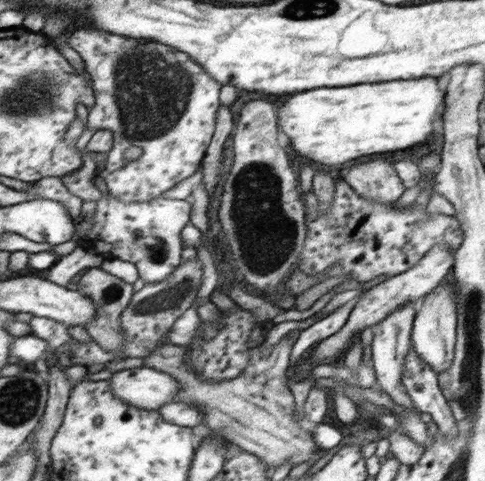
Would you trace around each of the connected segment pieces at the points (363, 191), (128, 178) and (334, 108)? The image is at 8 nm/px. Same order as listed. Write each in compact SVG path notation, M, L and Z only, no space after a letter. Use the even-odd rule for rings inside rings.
M372 158L353 165L344 180L360 197L380 203L393 203L404 194L404 184L386 158Z
M91 23L88 28L78 28L70 36L69 45L82 57L85 70L92 79L95 102L89 108L87 126L95 132L112 132L114 137L114 146L106 153L106 159L96 164L96 174L104 177L108 192L120 197L122 201L144 202L160 197L178 182L190 178L202 164L204 152L214 136L221 83L212 78L205 67L181 51L156 42L109 34L97 30ZM130 146L144 150L142 156L134 162L126 162L122 156Z
M422 76L422 78L412 78L412 80L394 80L394 82L378 82L378 84L362 84L356 86L340 86L340 88L322 88L310 90L310 92L294 93L294 96L290 100L286 100L280 108L280 112L276 112L278 117L278 129L285 132L289 139L291 148L296 151L302 157L306 157L309 163L318 163L324 167L332 167L335 164L344 164L348 161L357 159L361 156L368 156L378 153L388 153L401 150L404 152L404 148L413 148L414 144L424 144L426 140L430 140L434 136L434 120L440 118L446 108L445 98L446 93L444 90L440 90L438 86L438 80L432 78L432 76Z

